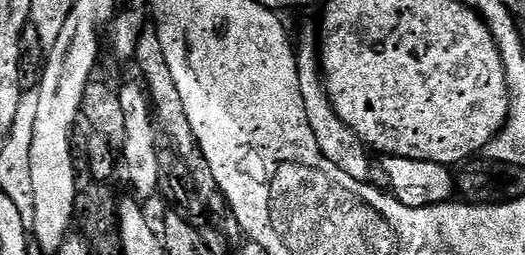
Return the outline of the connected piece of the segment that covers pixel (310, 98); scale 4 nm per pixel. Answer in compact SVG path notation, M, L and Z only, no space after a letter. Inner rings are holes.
M310 35L302 39L302 44L296 47L296 91L304 101L304 109L308 113L308 125L312 125L312 133L316 133L316 145L320 149L323 159L332 161L335 171L347 180L359 179L365 181L372 166L371 152L358 135L352 133L344 121L336 113L326 95L326 88L322 81L320 70L320 47Z

